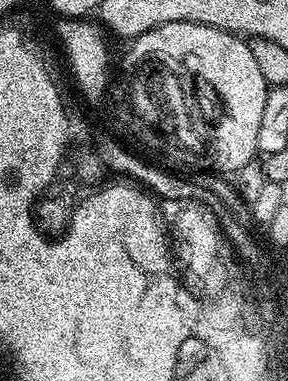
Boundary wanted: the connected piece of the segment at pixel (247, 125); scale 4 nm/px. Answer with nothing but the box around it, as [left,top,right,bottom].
[156,20,270,174]

